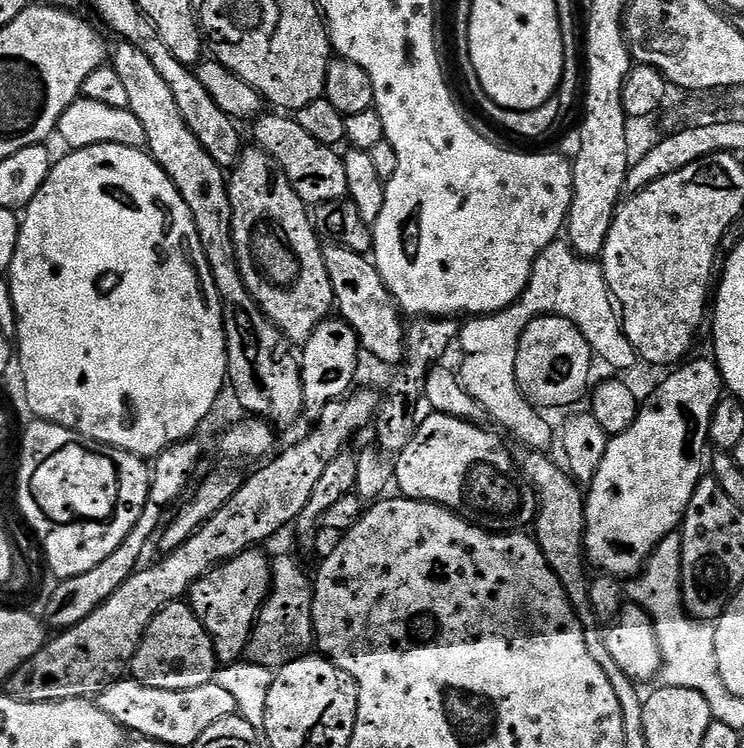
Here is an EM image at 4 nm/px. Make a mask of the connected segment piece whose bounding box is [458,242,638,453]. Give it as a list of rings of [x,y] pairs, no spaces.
[[[553,242],[542,250],[542,254],[536,256],[532,264],[530,282],[526,290],[509,308],[503,308],[501,312],[495,312],[492,316],[474,316],[467,321],[460,329],[458,337],[458,348],[464,351],[464,361],[458,367],[460,384],[465,388],[466,393],[482,406],[487,419],[493,424],[501,424],[510,435],[525,448],[534,451],[547,453],[551,444],[554,444],[554,428],[544,421],[545,413],[537,408],[535,404],[524,399],[520,387],[516,381],[516,347],[520,345],[522,334],[531,320],[539,316],[562,316],[565,317],[574,327],[586,338],[586,342],[592,348],[597,357],[600,356],[612,368],[632,368],[638,364],[638,357],[634,346],[626,338],[624,325],[618,315],[617,305],[612,298],[612,291],[604,277],[603,263],[592,258],[579,256],[566,242]]]

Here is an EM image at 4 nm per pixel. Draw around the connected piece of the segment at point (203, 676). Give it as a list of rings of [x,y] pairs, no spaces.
[[[177,602],[167,604],[161,612],[152,617],[132,659],[130,676],[139,684],[154,686],[158,690],[194,690],[194,686],[206,686],[213,683],[217,669],[216,651],[212,640],[208,637],[208,631],[204,629],[202,622],[193,614],[187,603]]]

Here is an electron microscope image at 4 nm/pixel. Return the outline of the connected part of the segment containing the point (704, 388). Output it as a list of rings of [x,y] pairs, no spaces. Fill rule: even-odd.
[[[707,359],[708,360],[696,360],[693,364],[685,363],[683,366],[669,371],[672,373],[653,390],[652,397],[650,397],[648,401],[644,400],[643,403],[639,405],[639,412],[637,417],[634,418],[633,424],[629,426],[624,433],[618,433],[609,439],[608,445],[606,446],[606,454],[602,458],[602,466],[598,466],[598,474],[594,474],[594,478],[587,485],[586,495],[584,496],[585,524],[583,555],[586,557],[589,565],[597,564],[597,566],[600,567],[597,569],[599,569],[601,573],[617,578],[635,577],[637,573],[643,569],[644,565],[648,563],[653,553],[659,549],[661,540],[673,535],[684,523],[684,515],[688,513],[690,498],[694,494],[694,490],[700,485],[700,481],[706,472],[704,444],[706,448],[706,445],[709,443],[708,427],[712,421],[712,415],[714,414],[717,404],[720,403],[726,392],[724,380],[720,376],[720,371],[718,370],[715,359]]]

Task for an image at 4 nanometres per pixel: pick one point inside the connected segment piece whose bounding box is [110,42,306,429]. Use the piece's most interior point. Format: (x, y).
(265, 378)

